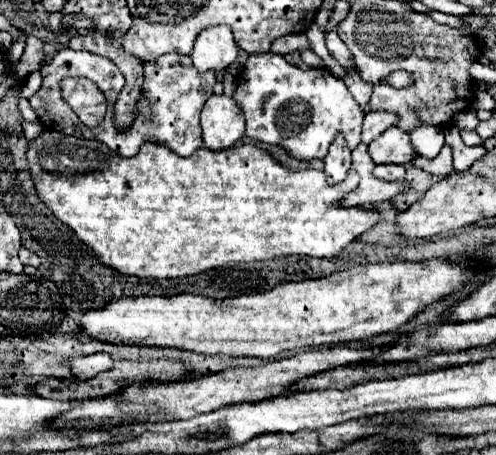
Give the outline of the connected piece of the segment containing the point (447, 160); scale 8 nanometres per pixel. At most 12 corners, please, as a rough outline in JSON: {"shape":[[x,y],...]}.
{"shape":[[444,146],[436,158],[418,156],[414,164],[428,174],[454,172],[452,148]]}

